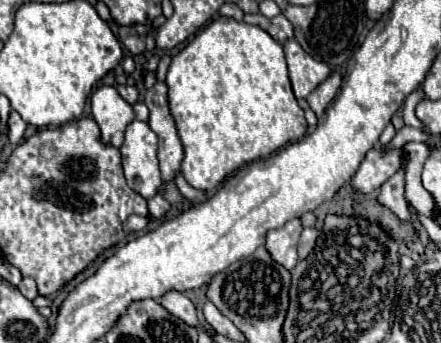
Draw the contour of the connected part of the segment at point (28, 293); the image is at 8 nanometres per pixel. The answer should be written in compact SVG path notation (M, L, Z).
M23 278L23 280L21 280L21 284L19 284L17 288L19 288L19 292L21 292L25 298L29 298L29 300L33 300L35 296L39 296L37 286L35 286L35 282L33 282L31 278Z

